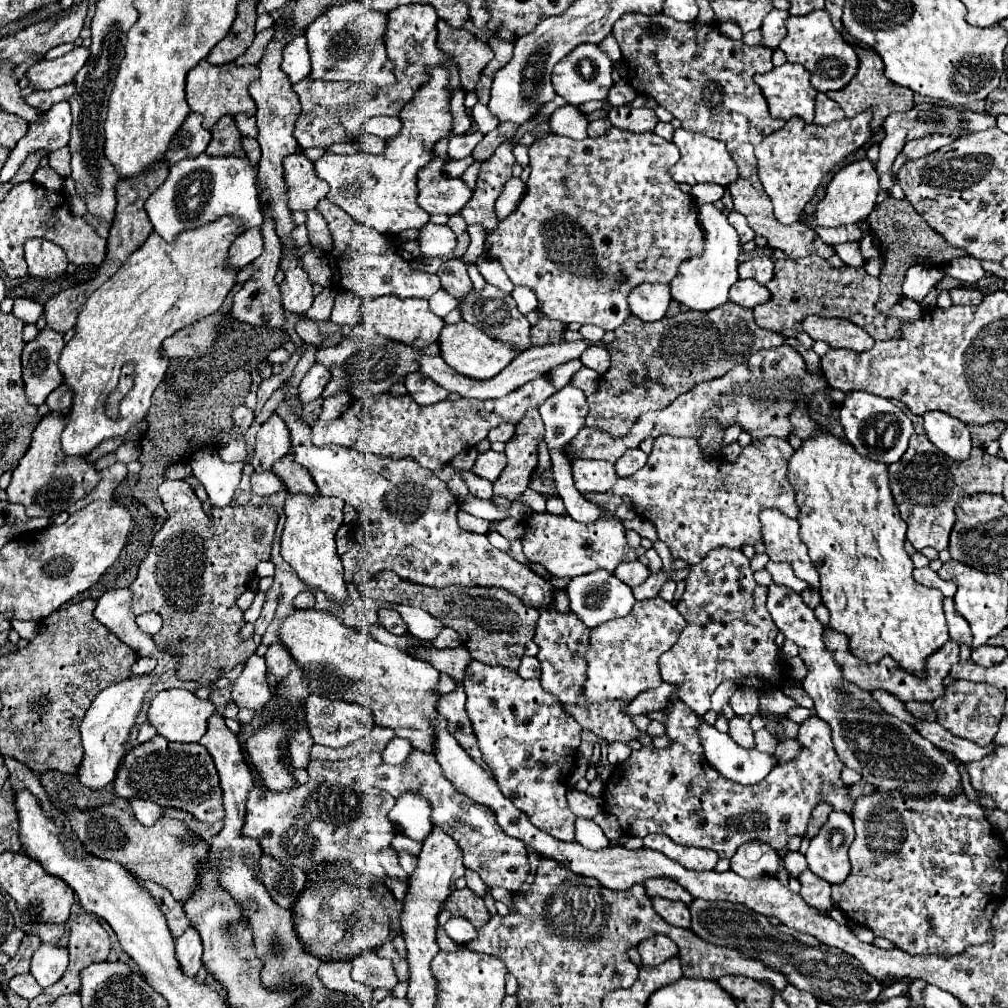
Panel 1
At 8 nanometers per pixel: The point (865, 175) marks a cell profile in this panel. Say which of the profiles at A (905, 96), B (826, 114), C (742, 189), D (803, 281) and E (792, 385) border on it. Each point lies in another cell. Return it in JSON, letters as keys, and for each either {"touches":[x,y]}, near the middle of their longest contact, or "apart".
{"A":"apart","B":"apart","C":{"touches":[808,225]},"D":"apart","E":"apart"}

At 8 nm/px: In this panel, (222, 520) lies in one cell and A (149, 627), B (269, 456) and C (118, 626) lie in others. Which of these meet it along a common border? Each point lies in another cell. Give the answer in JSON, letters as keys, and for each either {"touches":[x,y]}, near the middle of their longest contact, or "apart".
{"A":{"touches":[158,614]},"B":"apart","C":{"touches":[132,601]}}

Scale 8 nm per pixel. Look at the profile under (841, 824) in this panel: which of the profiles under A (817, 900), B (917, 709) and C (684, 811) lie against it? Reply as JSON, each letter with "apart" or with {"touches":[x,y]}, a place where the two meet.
{"A":{"touches":[820,877]},"B":"apart","C":{"touches":[842,811]}}

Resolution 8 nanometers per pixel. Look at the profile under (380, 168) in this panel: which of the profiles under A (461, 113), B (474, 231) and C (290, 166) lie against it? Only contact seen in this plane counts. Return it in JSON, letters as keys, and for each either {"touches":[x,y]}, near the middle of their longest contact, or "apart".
{"A":{"touches":[450,112]},"B":"apart","C":{"touches":[320,177]}}

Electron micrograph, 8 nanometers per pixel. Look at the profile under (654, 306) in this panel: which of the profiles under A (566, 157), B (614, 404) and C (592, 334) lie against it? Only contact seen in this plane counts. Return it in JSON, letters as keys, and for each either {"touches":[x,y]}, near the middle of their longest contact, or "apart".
{"A":{"touches":[639,284]},"B":{"touches":[645,320]},"C":"apart"}

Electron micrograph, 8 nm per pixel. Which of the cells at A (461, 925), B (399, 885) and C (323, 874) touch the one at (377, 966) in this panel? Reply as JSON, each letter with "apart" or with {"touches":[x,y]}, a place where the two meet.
{"A":"apart","B":"apart","C":{"touches":[363,952]}}

